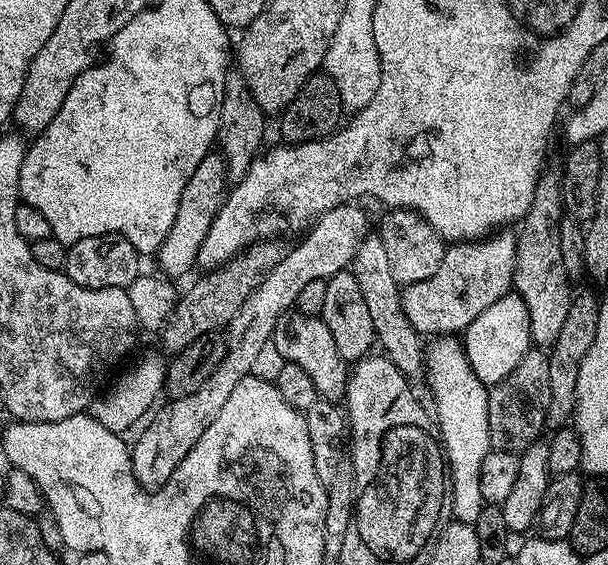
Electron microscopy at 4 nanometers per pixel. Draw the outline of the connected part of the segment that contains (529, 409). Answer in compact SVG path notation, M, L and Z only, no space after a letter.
M530 350L523 354L519 361L519 366L507 374L500 382L489 388L489 405L487 414L489 415L489 443L496 451L511 452L520 454L538 439L541 431L546 431L547 406L551 406L551 366L548 355L541 350Z

